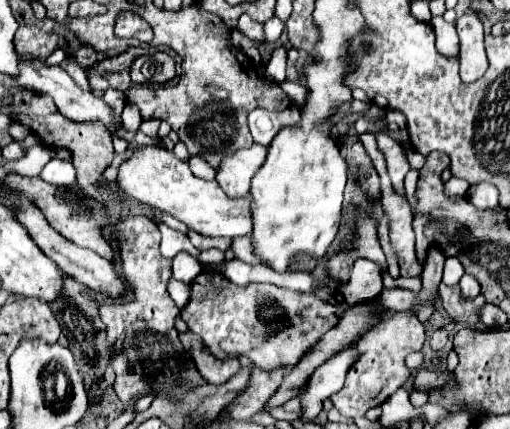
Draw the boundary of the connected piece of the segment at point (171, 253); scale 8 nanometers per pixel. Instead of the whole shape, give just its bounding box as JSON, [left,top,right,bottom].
[158,222,200,258]

